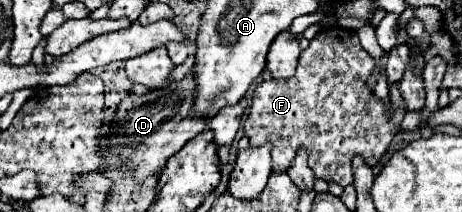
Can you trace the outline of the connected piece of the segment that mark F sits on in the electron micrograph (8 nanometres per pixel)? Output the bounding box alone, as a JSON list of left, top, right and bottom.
[244,27,406,187]

